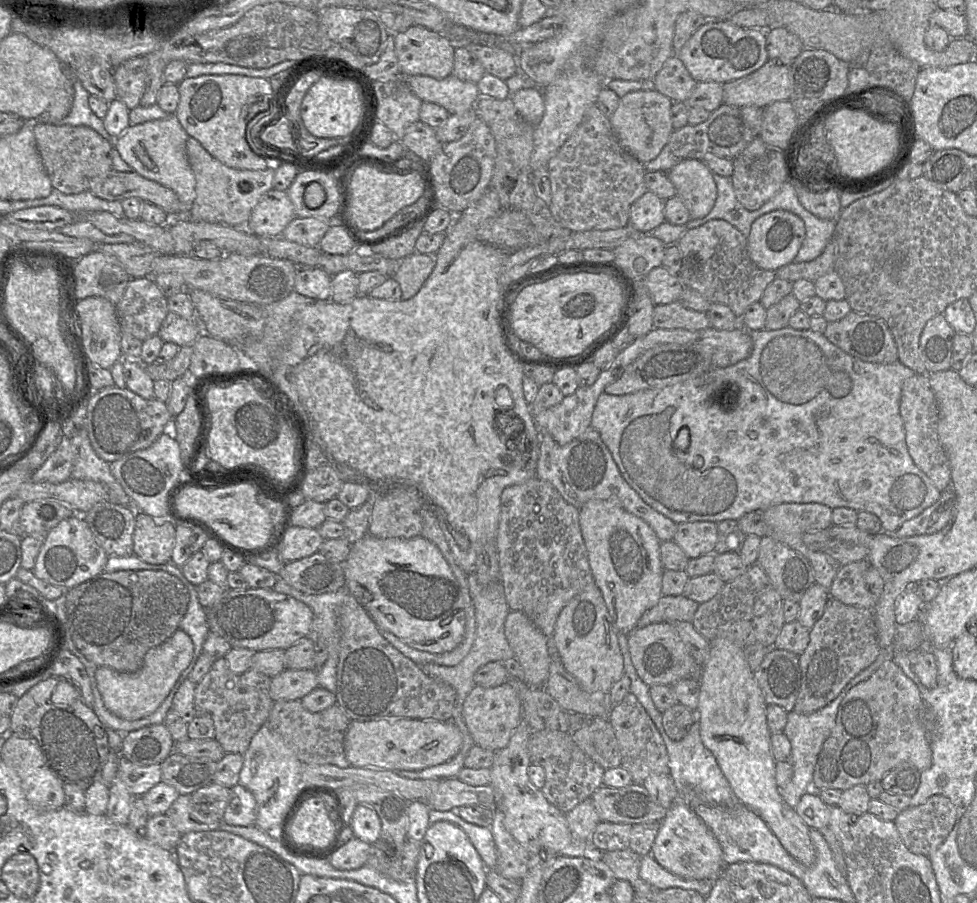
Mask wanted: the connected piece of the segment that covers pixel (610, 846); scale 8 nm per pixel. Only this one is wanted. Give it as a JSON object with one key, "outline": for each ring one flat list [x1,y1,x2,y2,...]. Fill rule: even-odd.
{"outline":[[601,821,595,827,590,843,599,851,615,851,629,848,632,825]]}

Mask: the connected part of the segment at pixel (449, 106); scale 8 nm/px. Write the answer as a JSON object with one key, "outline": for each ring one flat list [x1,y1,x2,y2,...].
{"outline":[[453,74,442,79,424,75,402,75,402,78,422,102,438,104,450,115,465,113,480,97,476,84,460,80]]}

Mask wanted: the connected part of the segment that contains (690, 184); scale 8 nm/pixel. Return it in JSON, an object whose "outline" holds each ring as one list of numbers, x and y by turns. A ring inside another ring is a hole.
{"outline":[[698,159,679,160,667,176,690,214,690,219,703,218,712,210,717,188,713,173]]}

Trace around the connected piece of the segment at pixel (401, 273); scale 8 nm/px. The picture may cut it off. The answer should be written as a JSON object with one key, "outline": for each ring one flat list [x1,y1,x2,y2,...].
{"outline":[[414,252,401,260,401,264,392,276,400,285,402,300,408,300,418,293,433,271,436,263,435,254]]}

